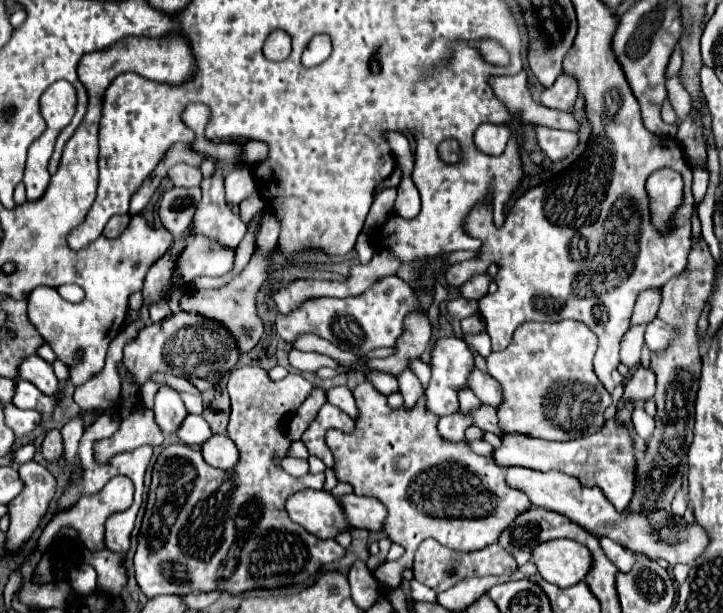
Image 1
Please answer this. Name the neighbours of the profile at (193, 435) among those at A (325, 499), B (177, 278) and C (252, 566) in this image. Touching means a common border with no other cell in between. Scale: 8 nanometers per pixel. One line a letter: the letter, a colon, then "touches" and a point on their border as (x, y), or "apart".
A: apart
B: apart
C: touches (190, 445)

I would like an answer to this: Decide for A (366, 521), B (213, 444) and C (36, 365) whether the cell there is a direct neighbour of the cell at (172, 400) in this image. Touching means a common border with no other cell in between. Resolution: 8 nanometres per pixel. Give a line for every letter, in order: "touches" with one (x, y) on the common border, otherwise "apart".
A: apart
B: apart
C: apart

